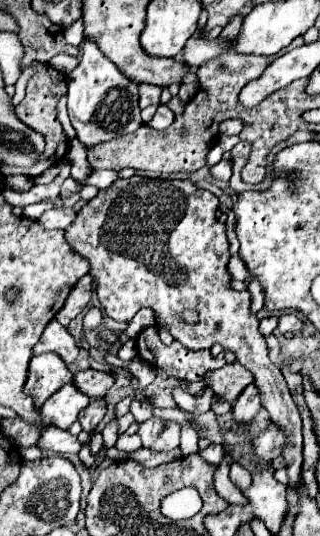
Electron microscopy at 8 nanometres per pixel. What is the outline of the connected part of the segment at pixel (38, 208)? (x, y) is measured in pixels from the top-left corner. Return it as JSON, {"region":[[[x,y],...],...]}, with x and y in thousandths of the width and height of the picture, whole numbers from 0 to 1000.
{"region":[[[122,375],[122,379],[103,379],[103,382],[84,382],[75,386],[69,401],[91,405],[91,409],[116,410],[153,390],[166,390],[166,375]]]}

